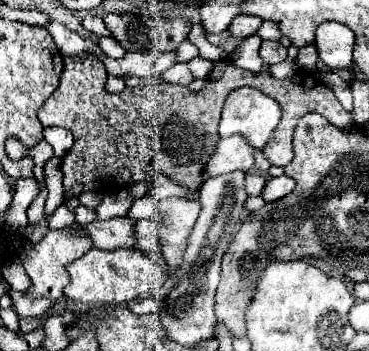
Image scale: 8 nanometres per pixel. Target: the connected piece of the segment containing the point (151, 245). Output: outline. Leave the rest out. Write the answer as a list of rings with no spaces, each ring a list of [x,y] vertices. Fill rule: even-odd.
[[[137,220],[135,222],[135,242],[139,250],[145,250],[147,254],[161,254],[161,246],[159,246],[159,238],[157,238],[157,230],[149,228],[149,220]]]

